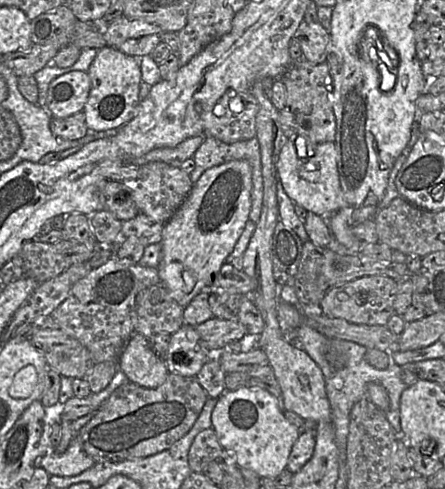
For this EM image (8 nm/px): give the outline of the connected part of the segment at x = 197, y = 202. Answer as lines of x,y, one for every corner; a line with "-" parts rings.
233,160
211,167
204,171
174,215
163,225
162,258
158,272
161,284
171,297
183,308
187,307
195,296
212,285
226,258
233,251
251,209
252,170
245,160

